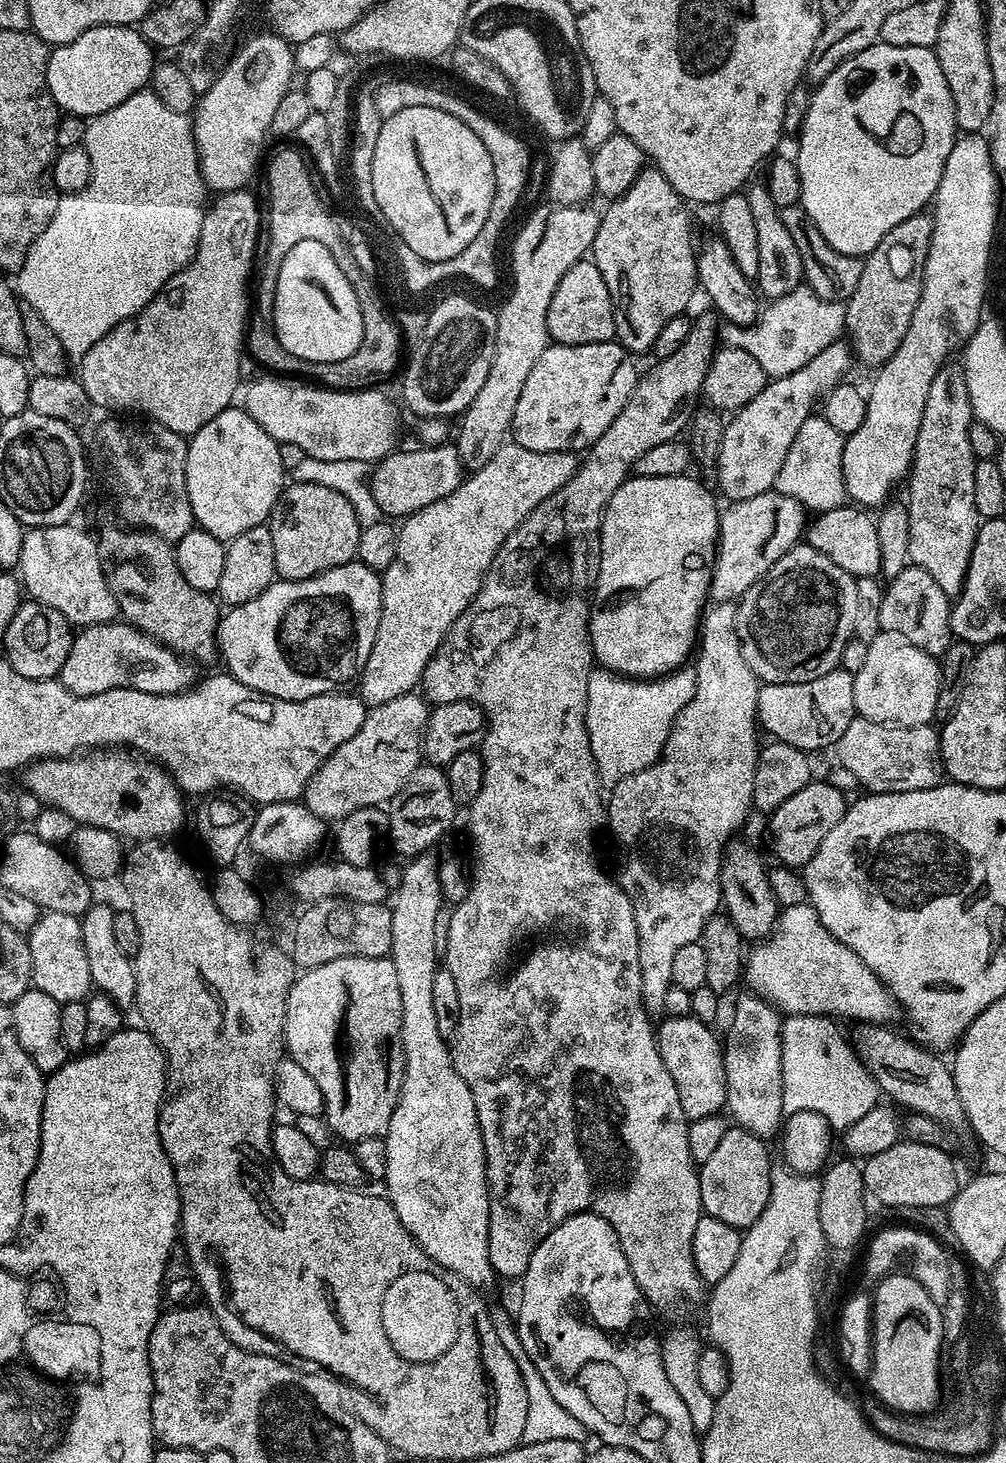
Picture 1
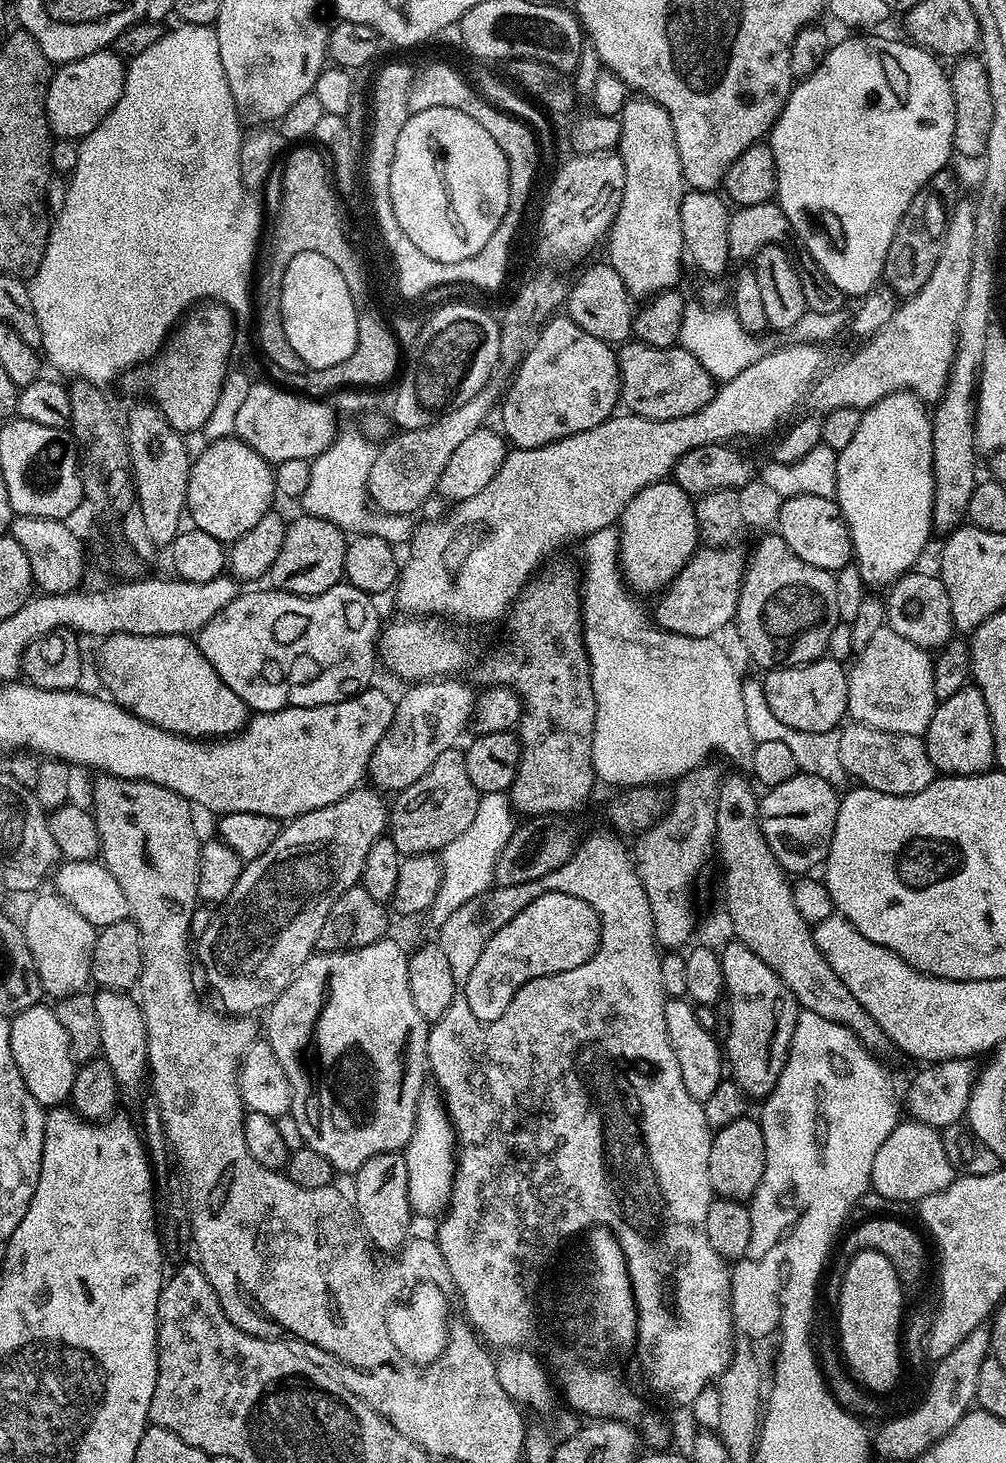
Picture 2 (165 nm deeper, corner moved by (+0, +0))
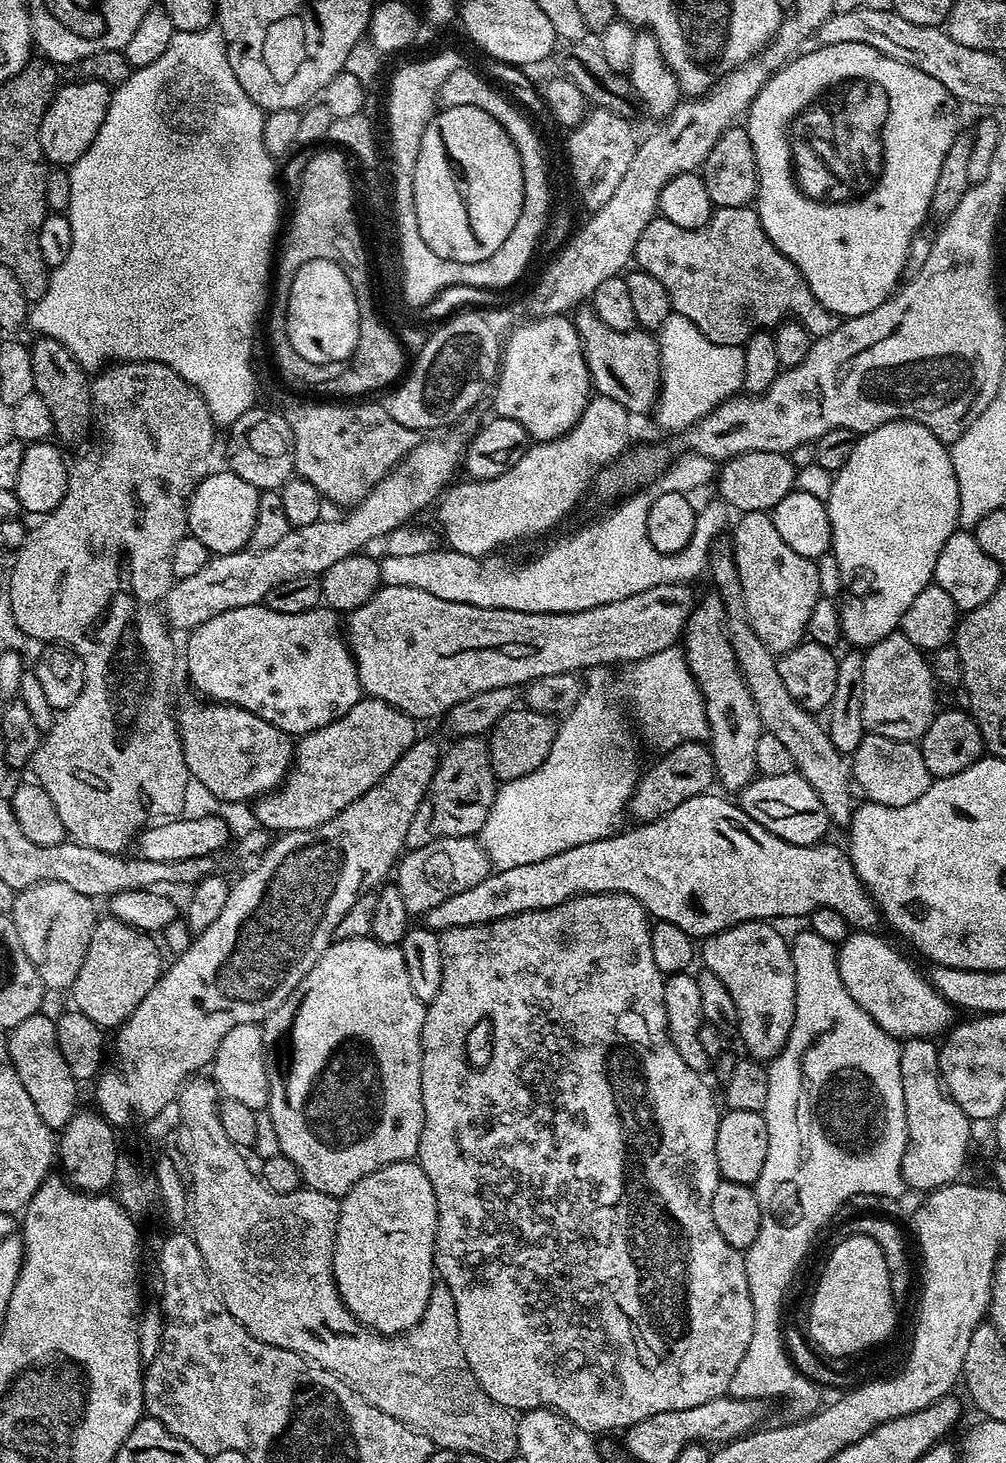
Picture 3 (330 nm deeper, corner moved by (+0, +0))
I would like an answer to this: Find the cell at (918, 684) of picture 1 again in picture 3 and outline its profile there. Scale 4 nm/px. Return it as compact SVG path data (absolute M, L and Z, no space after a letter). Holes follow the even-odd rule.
M891 632L864 652L862 718L871 735L919 741L938 711L936 691L938 688L932 678L929 657L916 648L903 632Z

